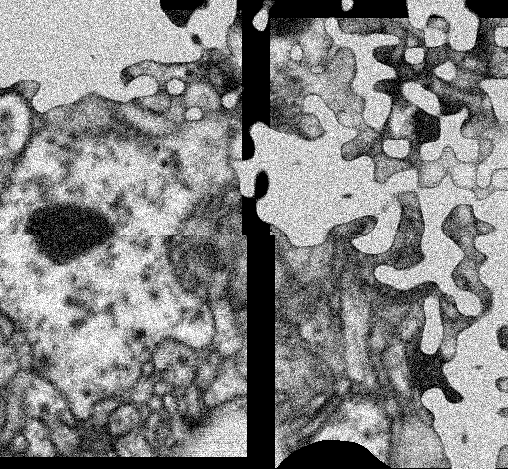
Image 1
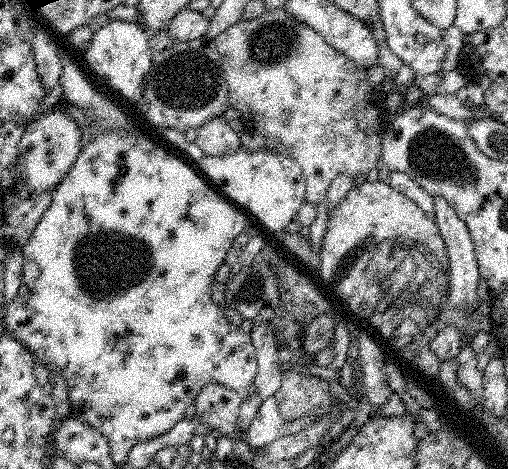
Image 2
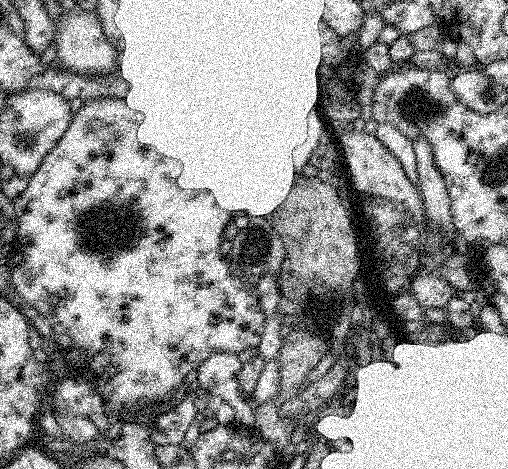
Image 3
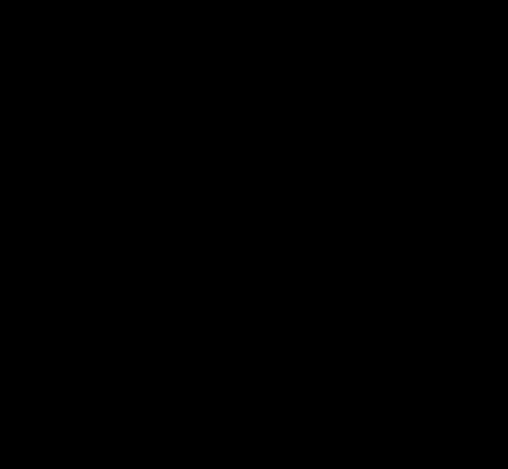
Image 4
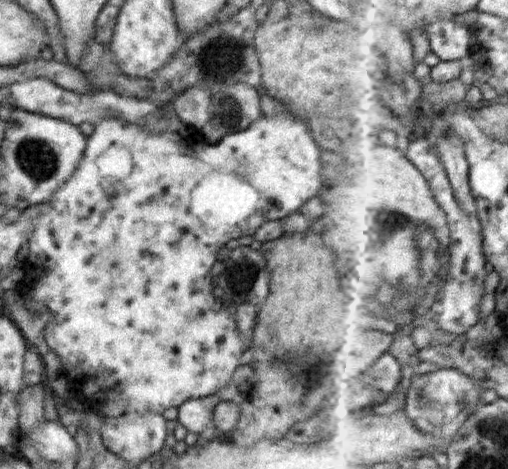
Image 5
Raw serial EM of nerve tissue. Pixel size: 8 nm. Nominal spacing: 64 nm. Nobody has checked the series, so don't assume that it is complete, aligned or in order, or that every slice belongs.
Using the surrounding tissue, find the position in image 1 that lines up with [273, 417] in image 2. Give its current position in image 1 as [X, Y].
[230, 376]

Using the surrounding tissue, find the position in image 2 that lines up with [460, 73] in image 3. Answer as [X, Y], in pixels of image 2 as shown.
[468, 120]

